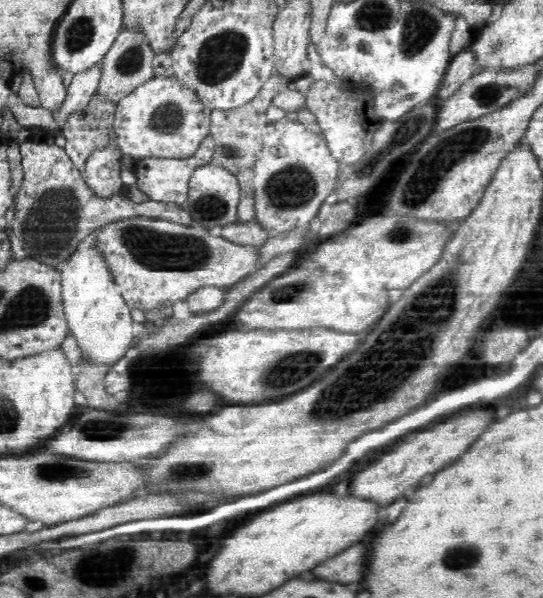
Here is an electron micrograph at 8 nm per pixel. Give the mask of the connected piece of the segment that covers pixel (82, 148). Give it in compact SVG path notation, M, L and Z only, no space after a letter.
M97 96L91 99L91 102L85 109L74 112L63 122L62 134L67 140L64 150L72 159L74 166L83 174L85 171L85 163L92 157L96 150L110 146L111 149L119 149L117 143L117 135L115 133L115 117L117 106L111 100L107 100L104 96Z

